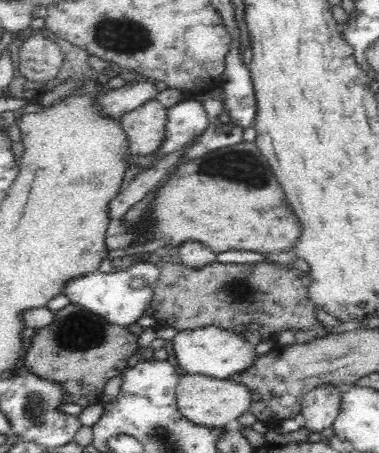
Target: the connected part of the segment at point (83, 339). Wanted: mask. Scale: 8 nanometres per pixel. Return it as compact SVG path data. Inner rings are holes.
M69 302L53 315L53 321L47 327L36 330L30 337L31 345L23 356L24 370L45 381L60 383L64 403L75 403L82 408L101 403L107 381L127 368L127 360L139 349L137 336L126 327L104 321L101 316L75 303Z

